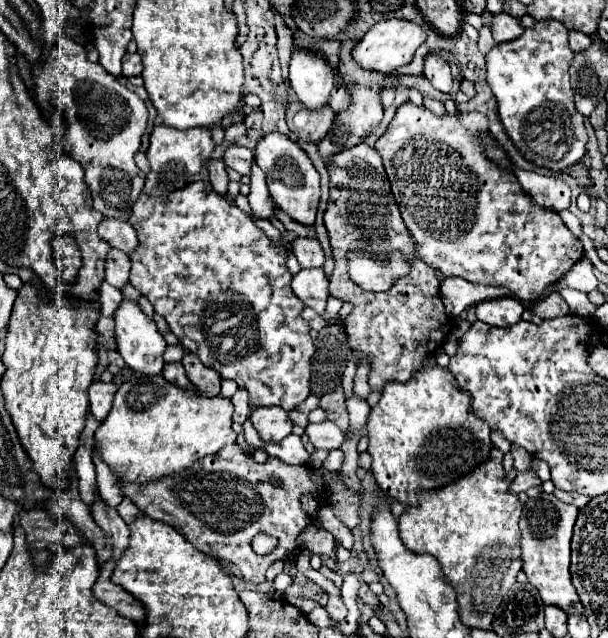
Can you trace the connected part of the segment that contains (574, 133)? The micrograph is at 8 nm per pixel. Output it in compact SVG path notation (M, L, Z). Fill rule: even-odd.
M554 19L536 23L532 29L526 29L520 39L512 43L494 45L494 49L486 55L486 79L498 101L498 113L506 133L528 161L550 171L564 171L582 161L588 143L584 117L576 111L570 85L568 69L572 59L574 53L568 47L568 29Z

